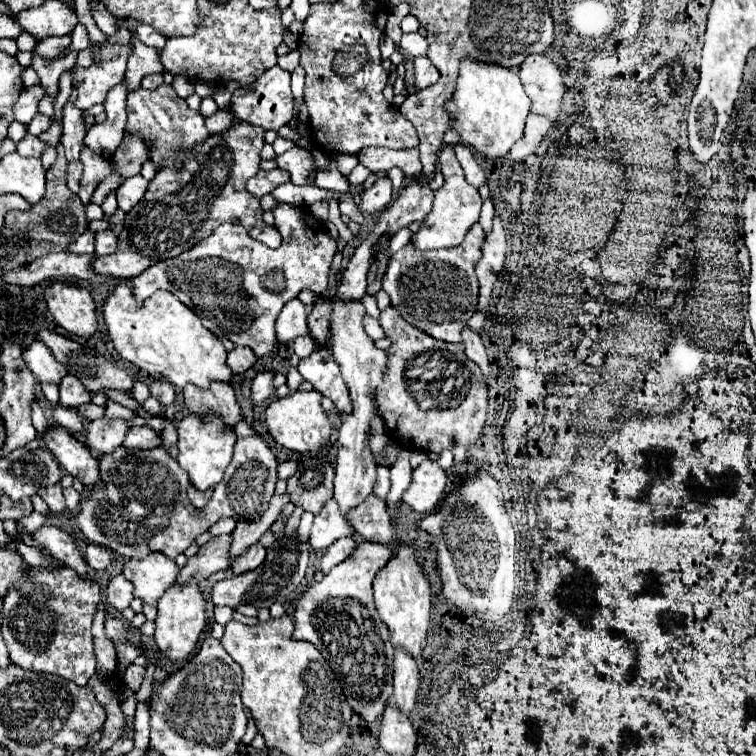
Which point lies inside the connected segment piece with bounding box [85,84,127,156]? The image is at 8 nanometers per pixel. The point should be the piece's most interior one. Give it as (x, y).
(102, 139)

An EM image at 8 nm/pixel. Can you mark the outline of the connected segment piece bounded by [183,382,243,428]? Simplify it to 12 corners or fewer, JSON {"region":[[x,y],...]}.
{"region":[[229,382],[207,390],[189,384],[183,398],[191,412],[213,410],[229,428],[243,416]]}

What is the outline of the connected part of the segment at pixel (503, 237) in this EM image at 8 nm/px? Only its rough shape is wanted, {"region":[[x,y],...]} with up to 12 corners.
{"region":[[499,214],[485,236],[477,310],[467,326],[483,326],[493,284],[505,264],[507,234]]}

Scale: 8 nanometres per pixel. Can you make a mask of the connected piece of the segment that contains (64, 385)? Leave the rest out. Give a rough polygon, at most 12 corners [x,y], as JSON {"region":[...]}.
{"region":[[73,374],[61,380],[61,406],[91,402],[91,392]]}

